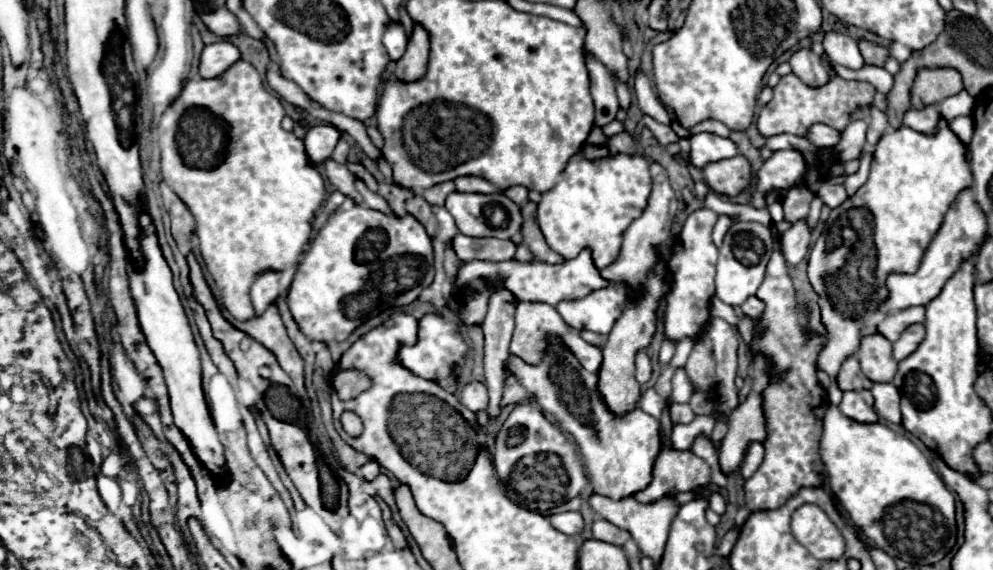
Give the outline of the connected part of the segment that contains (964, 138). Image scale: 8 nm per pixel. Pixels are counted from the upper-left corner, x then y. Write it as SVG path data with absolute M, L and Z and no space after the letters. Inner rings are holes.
M960 116L950 124L952 132L956 134L956 138L966 146L966 160L970 162L970 138L972 138L972 118L970 116Z

